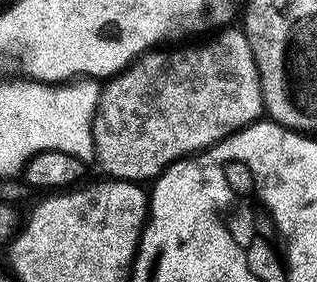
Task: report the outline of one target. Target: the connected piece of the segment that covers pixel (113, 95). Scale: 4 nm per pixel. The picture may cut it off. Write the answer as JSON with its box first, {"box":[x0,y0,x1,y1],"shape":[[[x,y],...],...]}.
{"box":[93,28,266,184],"shape":[[[225,28],[220,32],[214,33],[208,40],[201,40],[196,44],[181,44],[178,46],[181,46],[178,50],[169,50],[173,48],[154,49],[152,52],[138,58],[122,74],[117,75],[116,78],[108,79],[104,83],[101,99],[99,100],[99,108],[95,116],[95,124],[93,125],[93,152],[95,162],[98,162],[109,173],[106,175],[110,179],[118,182],[136,182],[138,184],[152,183],[161,177],[161,173],[168,166],[174,166],[175,163],[181,162],[185,158],[192,158],[194,154],[202,154],[203,151],[211,149],[212,146],[217,146],[233,134],[238,134],[240,130],[246,130],[248,126],[254,126],[256,122],[262,121],[266,117],[265,101],[263,100],[263,88],[266,83],[261,79],[263,70],[262,67],[255,64],[255,56],[251,52],[251,44],[247,40],[244,29]]]}

